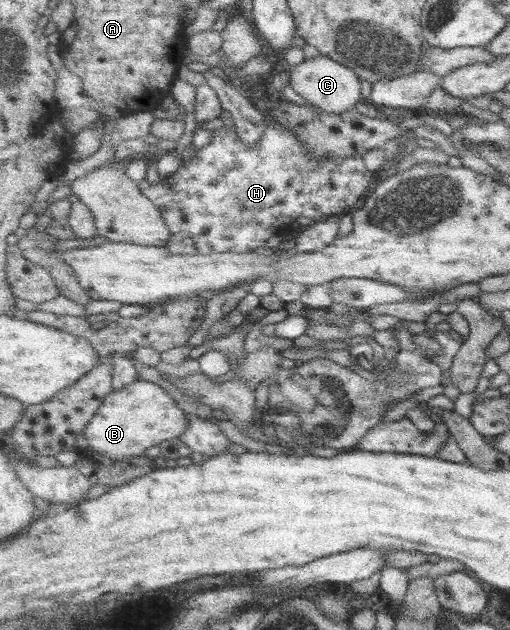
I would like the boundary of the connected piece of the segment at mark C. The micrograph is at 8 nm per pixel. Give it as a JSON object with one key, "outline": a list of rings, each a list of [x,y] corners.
{"outline":[[[321,54],[306,59],[300,64],[293,65],[290,72],[291,82],[289,86],[300,97],[305,98],[309,103],[325,112],[343,113],[352,111],[358,102],[365,99],[360,90],[361,79],[347,65],[340,64],[329,56]]]}

